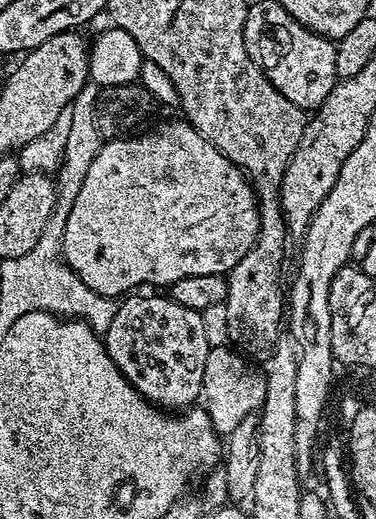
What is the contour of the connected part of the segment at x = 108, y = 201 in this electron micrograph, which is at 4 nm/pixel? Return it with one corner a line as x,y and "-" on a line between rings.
191,124
181,125
157,136
149,130
131,138
109,139
101,143
94,162
90,162
86,182
82,182
82,190
63,224
62,259
99,296
123,297
139,289
136,287
143,280
171,286
191,276
224,276
238,266
247,249
255,246
260,210
249,177
205,142

